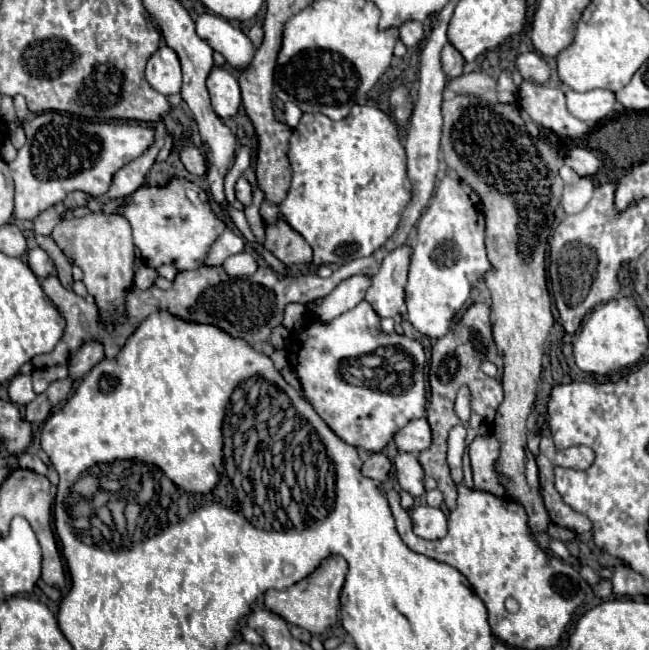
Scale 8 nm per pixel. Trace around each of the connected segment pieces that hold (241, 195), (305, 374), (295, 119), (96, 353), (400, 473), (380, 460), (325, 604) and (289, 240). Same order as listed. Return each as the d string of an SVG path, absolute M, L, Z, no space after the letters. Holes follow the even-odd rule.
M239 177L237 183L235 183L235 193L237 193L237 199L247 207L251 203L251 185L245 177Z
M367 301L325 327L299 331L293 345L289 339L287 359L317 415L353 447L381 451L407 421L425 415L425 351L421 343L399 333L383 333L379 317ZM373 353L379 353L379 367L365 369L365 363L357 359Z
M285 103L285 123L289 127L295 127L301 119L301 109L295 107L295 103Z
M87 341L83 347L77 351L77 355L69 361L69 375L73 379L81 379L87 375L101 359L105 357L103 353L103 343L99 341Z
M397 453L395 457L395 475L403 491L413 495L415 499L423 497L425 487L423 487L423 469L417 461L415 453Z
M371 453L365 461L363 461L363 475L367 475L369 479L373 481L387 481L387 475L389 475L389 469L391 469L391 463L389 459L383 455L383 453Z
M329 555L311 575L307 575L293 587L283 591L269 589L265 593L265 607L287 619L287 623L291 625L307 629L309 633L323 633L325 629L337 623L339 593L345 583L345 575L347 575L347 561L341 555Z
M283 217L275 225L265 225L265 249L285 265L309 265L311 247Z

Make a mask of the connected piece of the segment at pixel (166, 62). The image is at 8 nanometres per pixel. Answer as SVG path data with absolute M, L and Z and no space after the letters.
M169 47L157 49L147 61L145 77L149 85L161 95L175 95L181 91L181 67L177 53Z

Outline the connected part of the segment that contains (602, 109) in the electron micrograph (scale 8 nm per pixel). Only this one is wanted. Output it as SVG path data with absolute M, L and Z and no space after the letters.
M593 89L585 93L567 91L567 109L571 115L585 123L599 123L601 119L609 117L615 109L615 93L607 89Z

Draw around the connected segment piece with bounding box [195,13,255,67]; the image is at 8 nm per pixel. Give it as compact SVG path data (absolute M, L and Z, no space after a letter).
M203 13L197 19L197 35L209 43L209 47L221 53L231 67L247 67L255 57L251 39L227 19L211 13Z

